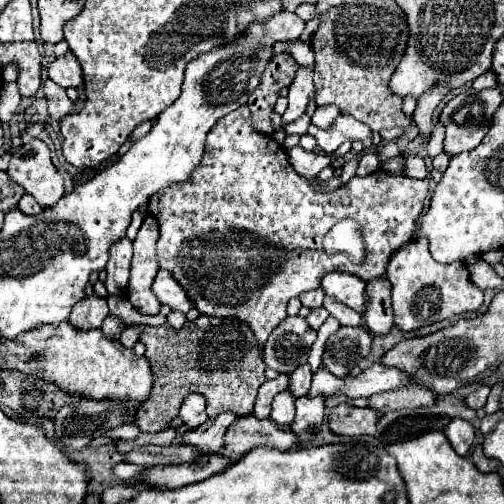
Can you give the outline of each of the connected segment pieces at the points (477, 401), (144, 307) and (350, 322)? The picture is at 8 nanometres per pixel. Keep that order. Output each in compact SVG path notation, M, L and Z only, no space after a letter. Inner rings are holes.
M480 386L476 392L472 392L472 394L466 396L466 404L470 408L482 408L486 404L488 394L490 394L490 386Z
M148 214L134 240L134 258L130 266L130 284L128 284L128 298L132 306L138 308L142 314L160 312L160 302L150 292L152 280L158 272L156 240L158 240L158 222Z
M326 296L324 298L324 308L330 312L330 316L334 316L342 326L362 326L362 314L356 314L356 310L336 302L334 298Z

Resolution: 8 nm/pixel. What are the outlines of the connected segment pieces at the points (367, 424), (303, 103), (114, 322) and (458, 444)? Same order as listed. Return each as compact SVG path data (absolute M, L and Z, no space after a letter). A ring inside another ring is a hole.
M350 402L338 404L328 418L330 430L334 434L342 436L362 436L362 434L374 434L376 432L378 414L372 408L358 408Z
M296 74L294 76L294 82L290 84L288 88L288 108L286 112L282 114L282 122L284 124L290 124L294 122L298 116L302 116L306 112L306 106L308 106L308 100L314 96L314 82L312 82L312 76L306 76L306 74Z
M108 316L106 322L102 324L102 332L106 338L112 338L112 340L118 340L120 338L120 330L124 330L124 322L116 316Z
M452 418L452 422L446 426L444 434L448 436L448 440L458 456L468 456L472 442L474 442L474 428L470 422L466 422L462 418Z

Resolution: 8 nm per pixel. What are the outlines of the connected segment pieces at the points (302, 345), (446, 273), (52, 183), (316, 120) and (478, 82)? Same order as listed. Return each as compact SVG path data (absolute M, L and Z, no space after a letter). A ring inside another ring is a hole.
M288 316L268 336L262 358L268 368L290 374L308 360L314 340L316 330L312 330L304 318Z
M426 238L412 240L404 248L396 250L396 254L392 254L388 262L386 278L392 284L394 324L404 332L412 332L426 324L434 324L462 312L478 310L482 306L482 290L470 282L466 264L438 264L428 252Z
M34 138L12 154L8 176L32 194L44 208L56 206L64 196L64 176L56 170L46 142Z
M320 106L320 108L316 108L316 112L312 116L312 124L326 130L326 128L330 128L334 124L334 120L338 116L340 116L338 106Z
M486 72L486 74L482 74L482 76L478 76L476 80L474 80L474 90L484 90L484 88L496 88L498 86L498 78L496 78L496 74L494 72Z

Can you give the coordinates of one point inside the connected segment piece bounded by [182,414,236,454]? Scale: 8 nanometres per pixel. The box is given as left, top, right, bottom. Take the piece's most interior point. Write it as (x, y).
(209, 438)

